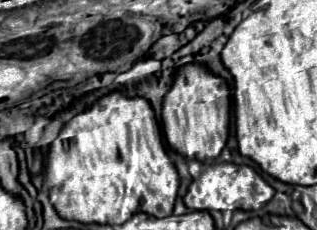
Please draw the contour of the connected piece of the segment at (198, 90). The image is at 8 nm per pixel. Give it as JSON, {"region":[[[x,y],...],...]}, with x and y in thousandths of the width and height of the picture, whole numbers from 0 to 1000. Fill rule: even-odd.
{"region":[[[628,274],[584,283],[558,317],[533,404],[514,430],[508,517],[514,517],[514,570],[527,622],[558,665],[571,665],[590,700],[621,691],[647,709],[691,683],[722,596],[726,474],[729,396],[703,335],[672,326],[647,283]],[[521,448],[527,448],[527,483],[521,483]]]}

